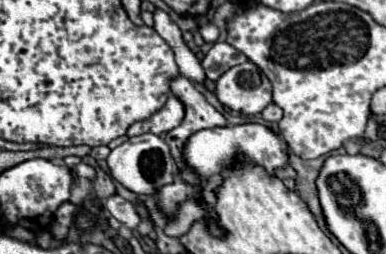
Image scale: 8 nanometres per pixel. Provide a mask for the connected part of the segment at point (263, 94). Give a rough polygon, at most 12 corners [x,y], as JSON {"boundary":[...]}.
{"boundary":[[244,62],[220,76],[216,96],[252,116],[272,102],[272,84]]}

